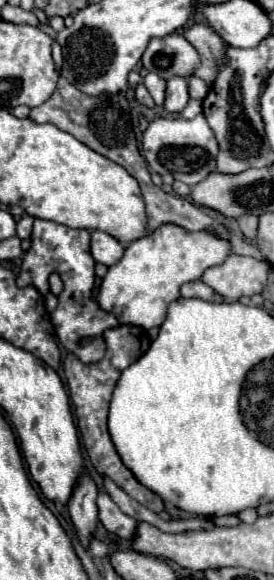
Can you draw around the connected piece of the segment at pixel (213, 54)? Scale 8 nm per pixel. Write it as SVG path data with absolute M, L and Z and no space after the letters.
M193 24L183 30L183 36L199 52L199 58L201 58L201 64L199 68L195 68L193 74L203 78L211 86L217 76L217 66L225 56L225 42L207 24Z

